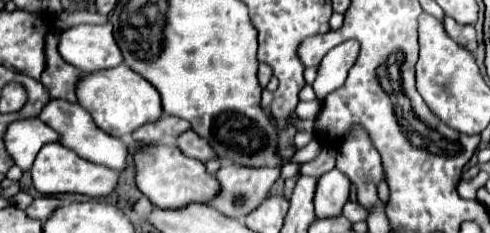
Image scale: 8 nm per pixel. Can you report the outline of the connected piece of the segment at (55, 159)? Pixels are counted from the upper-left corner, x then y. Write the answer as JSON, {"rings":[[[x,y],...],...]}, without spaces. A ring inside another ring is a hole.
{"rings":[[[59,142],[45,144],[33,166],[31,166],[31,178],[33,186],[37,192],[53,196],[53,194],[65,194],[65,192],[77,192],[77,194],[87,194],[87,196],[107,196],[113,192],[117,184],[117,172],[111,168],[105,168],[101,164],[93,164],[85,158],[79,158],[75,152],[69,152],[65,146]]]}

